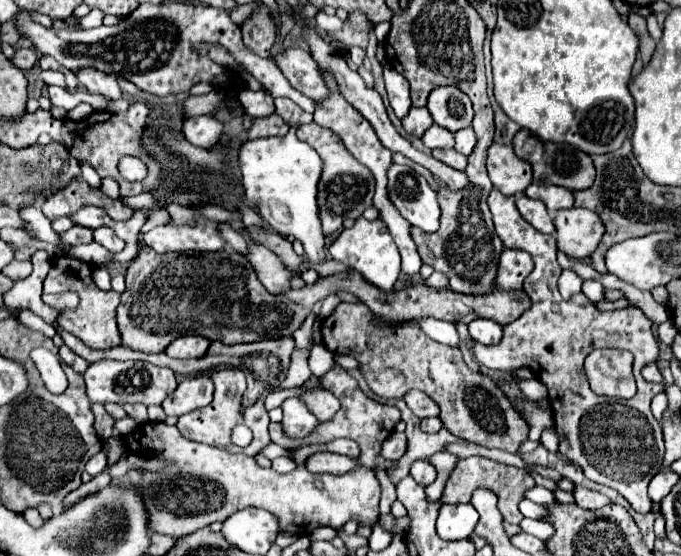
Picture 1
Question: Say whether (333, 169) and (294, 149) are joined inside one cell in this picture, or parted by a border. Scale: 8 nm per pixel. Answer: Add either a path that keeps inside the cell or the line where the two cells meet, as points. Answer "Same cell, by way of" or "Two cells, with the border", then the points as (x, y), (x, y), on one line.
Two cells, with the border (299, 126), (298, 130), (296, 130), (298, 140), (302, 140), (302, 142), (312, 146), (318, 152), (323, 162), (317, 185), (318, 206)

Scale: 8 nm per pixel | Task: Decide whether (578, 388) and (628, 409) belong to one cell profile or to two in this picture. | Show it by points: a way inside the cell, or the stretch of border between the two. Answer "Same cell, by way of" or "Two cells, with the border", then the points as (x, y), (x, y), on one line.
Same cell, by way of (590, 396)

